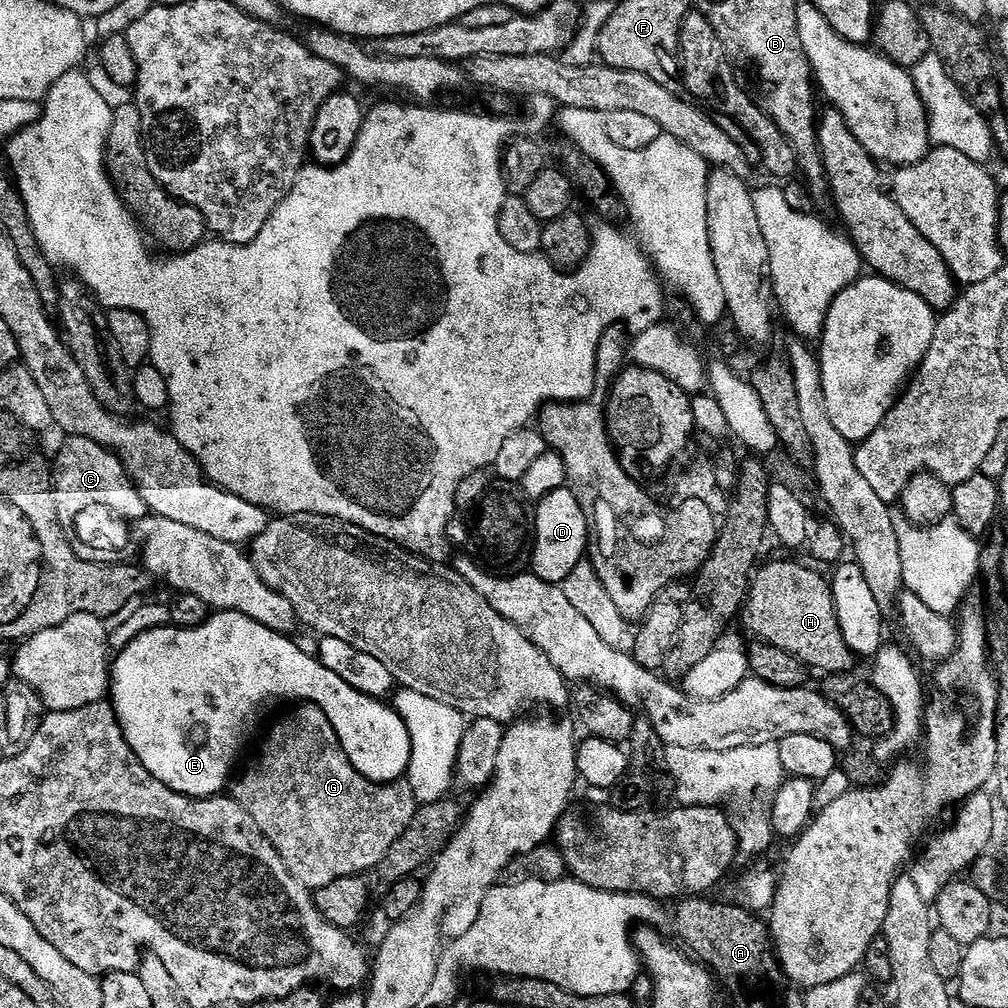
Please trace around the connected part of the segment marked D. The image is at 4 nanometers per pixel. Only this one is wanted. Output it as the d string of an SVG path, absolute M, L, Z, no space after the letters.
M565 486L556 489L535 505L531 571L539 580L547 584L563 585L570 570L574 570L574 566L585 559L589 548L590 520L571 488Z

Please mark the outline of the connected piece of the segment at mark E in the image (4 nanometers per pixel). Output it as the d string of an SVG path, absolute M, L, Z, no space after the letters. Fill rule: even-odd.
M217 611L201 628L177 628L175 626L155 628L138 638L134 638L134 642L130 642L126 647L119 649L117 656L120 657L117 660L115 657L112 668L113 682L110 686L112 709L115 710L116 716L120 720L120 725L124 730L124 736L130 742L134 754L138 754L142 766L146 766L146 770L150 770L150 774L154 778L158 778L158 782L162 782L170 790L174 790L178 794L193 798L211 798L221 795L225 791L224 787L228 784L228 775L231 774L232 767L235 766L236 759L240 756L240 751L247 746L248 739L255 734L256 727L260 724L260 711L268 703L276 704L279 700L296 700L292 702L317 704L336 727L336 733L340 735L340 741L350 758L350 762L354 766L354 770L358 770L358 774L362 774L370 782L375 784L394 784L403 781L407 777L408 767L412 758L412 738L406 722L396 712L395 707L388 705L387 708L384 705L387 703L383 699L367 696L358 690L354 690L354 686L342 682L342 678L338 678L338 674L334 674L334 670L326 670L326 666L320 663L313 653L311 656L310 653L303 652L292 641L292 638L289 638L285 633L270 630L266 626L254 622L248 616L243 616L241 612Z

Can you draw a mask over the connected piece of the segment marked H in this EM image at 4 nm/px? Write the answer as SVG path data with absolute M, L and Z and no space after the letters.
M776 560L773 564L766 564L755 573L748 589L748 599L742 609L742 621L744 620L745 626L756 635L756 638L798 658L809 669L817 668L821 674L851 673L858 660L843 637L829 577L807 568L804 564L795 564L792 560Z

